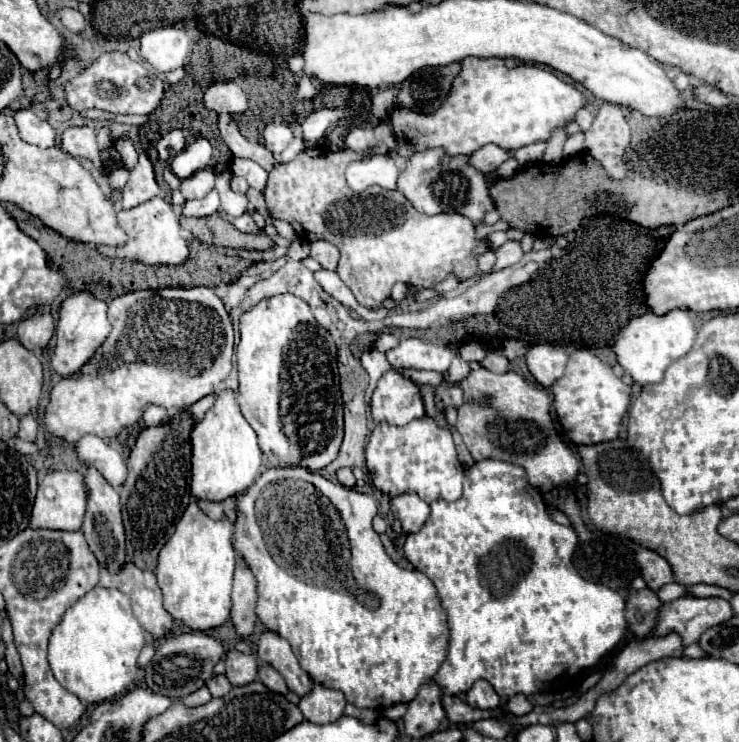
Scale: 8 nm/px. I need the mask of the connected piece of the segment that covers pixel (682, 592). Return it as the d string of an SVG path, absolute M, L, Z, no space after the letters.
M670 582L670 584L664 584L664 586L656 592L656 596L658 596L662 602L670 602L670 600L676 600L676 598L680 598L680 596L686 596L686 588L680 586L680 584L676 584L676 582Z

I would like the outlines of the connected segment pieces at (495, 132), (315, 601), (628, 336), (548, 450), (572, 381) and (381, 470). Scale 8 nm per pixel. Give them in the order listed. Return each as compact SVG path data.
M466 58L448 100L432 116L416 116L408 108L396 108L392 128L388 128L388 120L376 126L380 138L376 152L408 158L424 148L444 148L454 156L472 154L486 144L500 144L514 152L534 142L546 142L552 130L568 126L584 104L586 96L550 70L528 64L506 68L502 58Z
M292 466L292 468L270 468L260 474L260 478L240 496L236 502L238 506L238 516L236 516L236 530L232 538L234 550L240 554L244 564L252 570L256 578L256 594L258 594L258 604L256 604L256 614L258 620L264 624L266 630L276 632L278 636L286 638L292 646L292 652L296 654L300 666L312 676L314 682L324 684L334 690L342 690L346 700L356 704L358 708L372 708L372 710L384 710L392 704L400 702L410 702L416 698L418 688L426 682L432 680L440 664L444 662L446 656L446 646L448 646L448 630L446 630L446 616L444 610L440 608L438 602L438 592L430 578L418 570L404 570L396 566L390 556L384 552L384 546L380 542L380 536L372 528L372 518L378 512L378 504L372 496L356 492L352 488L346 488L342 484L332 484L320 474L308 472L308 468Z
M670 310L662 316L658 314L644 314L632 318L618 334L614 342L614 354L618 356L618 364L624 368L626 374L634 378L638 384L654 384L664 380L666 368L678 360L680 356L688 354L696 340L696 328L692 322L690 310Z
M486 368L472 370L464 380L464 404L458 408L458 432L474 460L504 460L522 466L528 482L538 490L574 486L580 458L556 430L552 418L552 398L540 388L528 384L520 374L494 374Z
M594 347L574 351L568 360L564 376L550 388L554 414L574 444L600 444L616 440L620 422L630 406L630 385L624 384L608 364L594 356Z
M428 414L406 426L376 424L366 446L366 466L372 484L390 498L414 492L426 504L432 504L434 500L458 500L462 496L464 468L458 462L452 434Z

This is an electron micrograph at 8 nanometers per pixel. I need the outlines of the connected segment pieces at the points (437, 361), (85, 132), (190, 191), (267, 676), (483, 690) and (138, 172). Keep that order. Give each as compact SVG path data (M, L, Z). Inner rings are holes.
M420 338L402 340L400 346L386 352L386 358L398 368L416 368L432 372L448 372L454 352L446 346L436 346Z
M72 126L66 128L60 136L62 142L62 150L72 154L76 152L78 158L90 158L92 164L98 164L98 168L102 170L102 158L100 158L100 150L96 144L96 130L92 126Z
M204 168L196 172L192 178L182 180L180 192L184 194L186 200L192 200L192 198L204 198L212 188L214 188L214 170Z
M264 664L264 666L258 670L258 678L260 678L260 682L262 682L268 690L272 690L272 692L276 692L276 694L282 694L282 696L288 694L288 688L286 688L284 678L282 678L280 672L276 672L272 666Z
M478 680L466 694L468 698L468 704L474 706L474 708L480 708L480 710L494 710L502 704L500 696L496 694L496 690L492 688L490 682L486 680Z
M140 150L138 164L132 170L132 176L122 192L122 208L134 208L136 204L142 204L160 194L162 194L162 190L156 184L152 160L148 158L148 154L144 150Z

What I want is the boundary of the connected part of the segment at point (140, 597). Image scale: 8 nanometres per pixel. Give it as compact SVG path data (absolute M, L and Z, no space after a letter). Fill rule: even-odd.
M128 562L120 572L100 572L100 586L118 588L132 600L134 616L154 638L162 638L170 632L174 618L162 606L162 590L156 584L156 576L150 570L140 570Z

